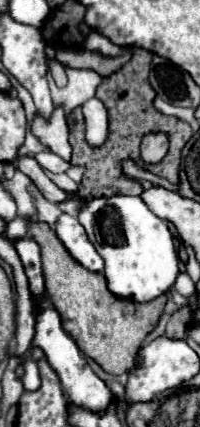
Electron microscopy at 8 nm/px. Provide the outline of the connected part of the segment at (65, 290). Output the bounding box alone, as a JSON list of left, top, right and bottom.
[31,221,167,375]

